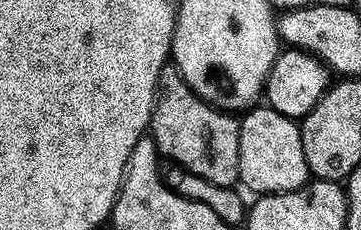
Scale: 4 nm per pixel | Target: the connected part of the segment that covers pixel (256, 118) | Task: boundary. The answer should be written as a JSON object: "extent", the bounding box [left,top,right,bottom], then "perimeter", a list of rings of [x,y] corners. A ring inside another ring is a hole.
{"extent":[238,104,311,195],"perimeter":[[[259,104],[241,115],[240,172],[238,182],[251,190],[251,195],[283,194],[305,186],[311,177],[304,160],[302,127],[295,119],[276,112],[272,107]]]}

